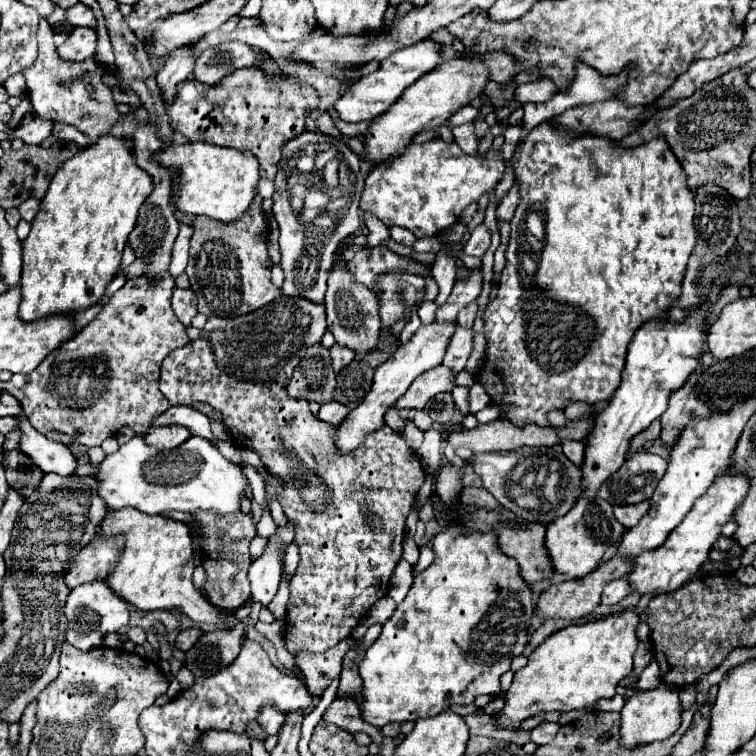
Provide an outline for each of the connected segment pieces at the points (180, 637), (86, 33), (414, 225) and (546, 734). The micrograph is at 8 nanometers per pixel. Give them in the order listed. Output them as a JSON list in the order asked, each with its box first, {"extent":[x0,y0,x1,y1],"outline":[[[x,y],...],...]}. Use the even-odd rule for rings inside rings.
[{"extent":[173,628,203,650],"outline":[[[187,628],[187,630],[181,630],[179,634],[177,634],[177,640],[173,642],[173,646],[175,648],[179,648],[179,650],[189,650],[195,642],[197,642],[197,638],[201,636],[203,632],[201,630],[197,630],[197,628]]]},{"extent":[57,28,97,60],"outline":[[[75,28],[67,34],[67,40],[57,48],[59,56],[65,60],[85,60],[95,54],[97,32],[93,28]]]},{"extent":[361,138,507,238],"outline":[[[441,138],[423,142],[423,144],[409,144],[403,154],[391,158],[389,162],[381,162],[373,168],[373,172],[365,180],[365,188],[361,194],[361,210],[377,216],[389,228],[401,226],[411,230],[417,238],[423,236],[439,236],[449,230],[453,224],[459,222],[461,212],[469,206],[479,202],[483,194],[489,194],[505,176],[507,162],[503,160],[501,150],[487,150],[487,154],[465,154],[457,142],[443,142]]]},{"extent":[531,722,561,746],"outline":[[[541,722],[537,728],[531,730],[531,740],[535,744],[539,744],[539,746],[549,744],[555,738],[555,734],[557,734],[559,728],[561,728],[559,722]]]}]

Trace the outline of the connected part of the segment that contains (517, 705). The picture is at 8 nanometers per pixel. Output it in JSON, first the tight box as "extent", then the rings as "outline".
{"extent":[495,608,641,728],"outline":[[[631,608],[631,610],[617,612],[617,614],[607,614],[603,618],[587,620],[583,624],[571,624],[551,634],[543,644],[539,644],[529,654],[527,666],[515,672],[515,680],[505,694],[505,708],[495,716],[497,724],[505,728],[519,728],[519,724],[525,718],[535,716],[539,712],[551,712],[551,710],[569,712],[569,710],[591,706],[599,698],[611,698],[615,694],[617,682],[623,680],[633,670],[633,654],[639,646],[639,638],[637,638],[639,622],[641,622],[639,612]]]}

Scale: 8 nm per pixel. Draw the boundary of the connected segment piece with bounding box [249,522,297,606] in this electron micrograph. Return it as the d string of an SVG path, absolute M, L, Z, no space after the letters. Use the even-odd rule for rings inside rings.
M287 522L283 526L277 526L277 532L269 536L269 542L263 550L263 554L251 562L249 568L249 582L251 582L251 598L267 606L279 586L281 580L281 552L287 550L287 546L295 540L295 528L293 522Z

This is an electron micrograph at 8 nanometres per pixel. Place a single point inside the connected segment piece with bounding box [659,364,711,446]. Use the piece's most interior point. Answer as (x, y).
(683, 408)

